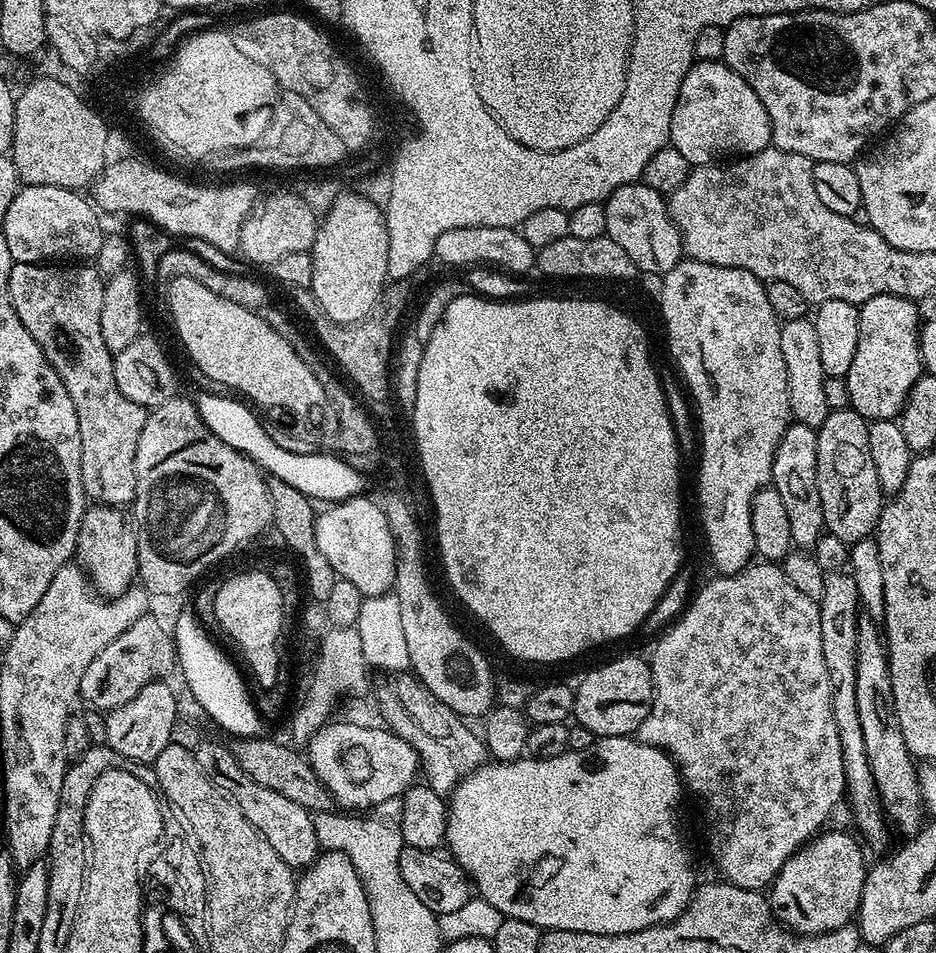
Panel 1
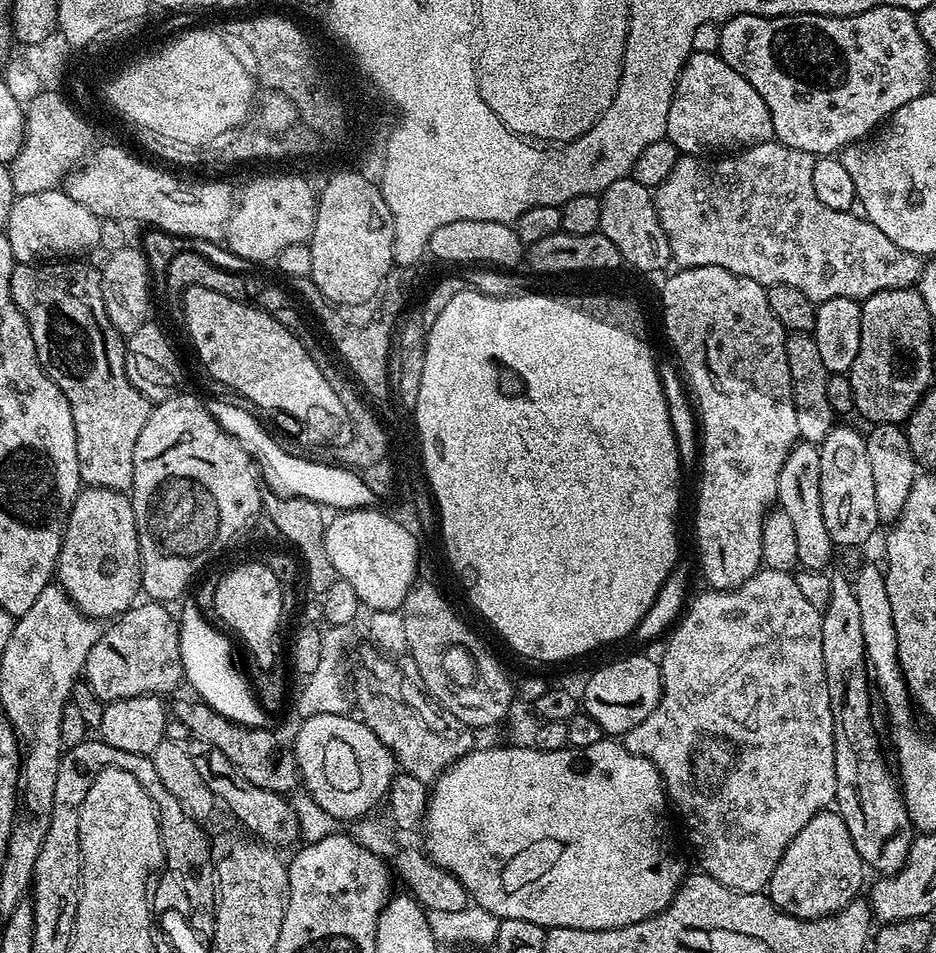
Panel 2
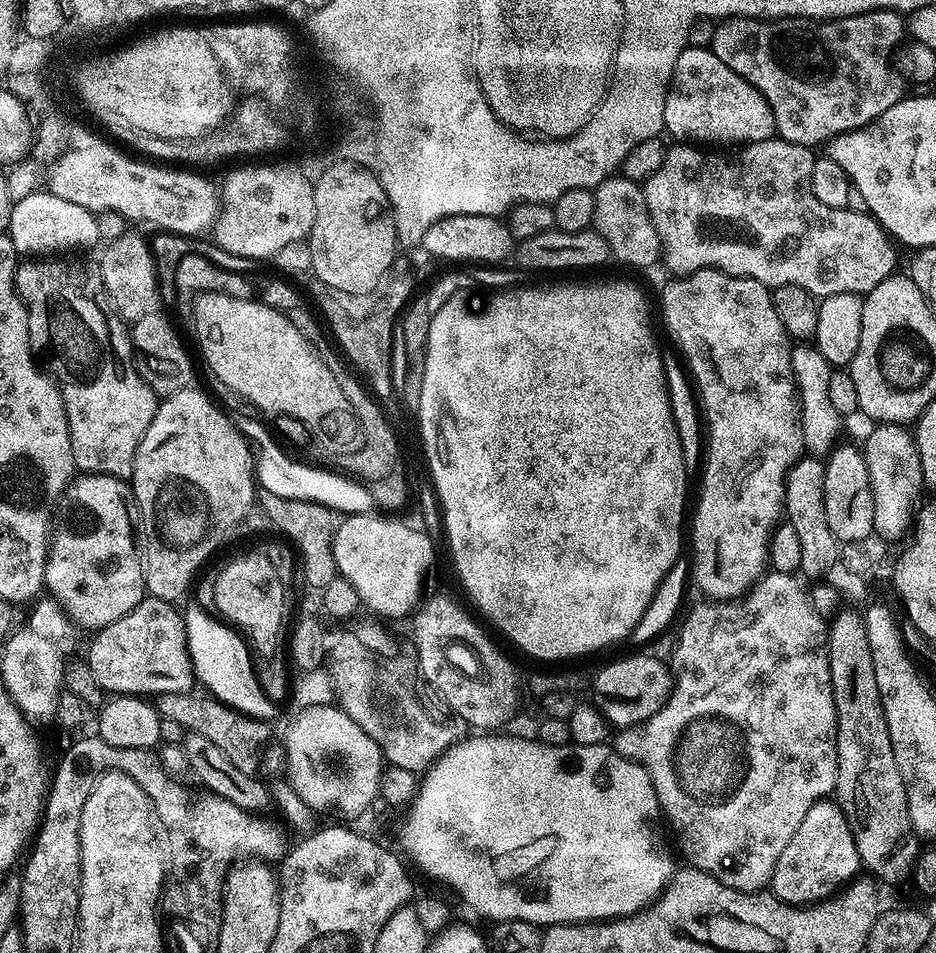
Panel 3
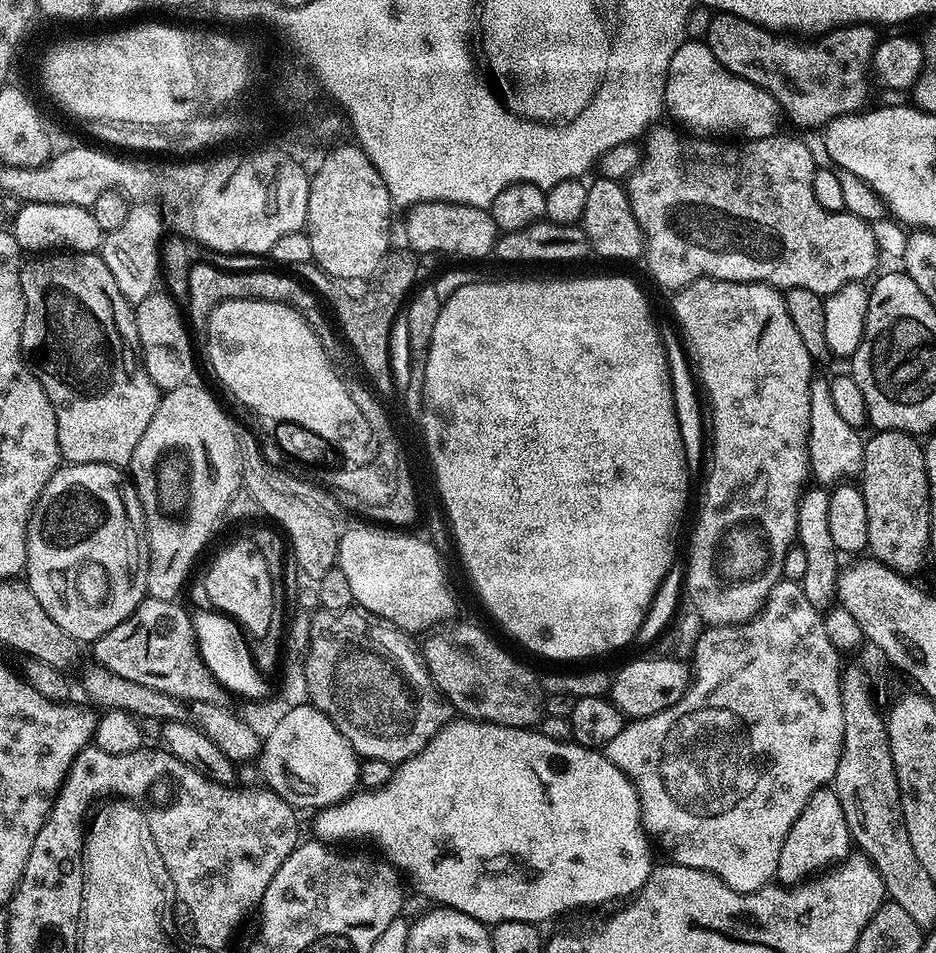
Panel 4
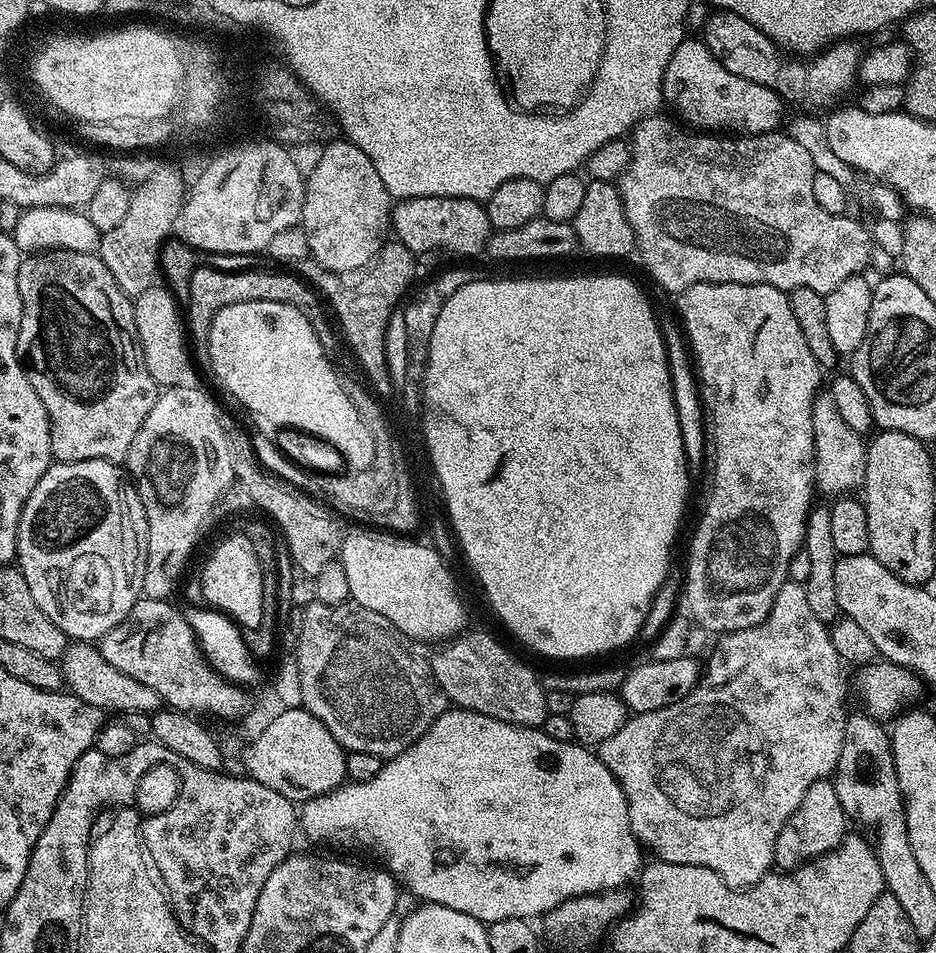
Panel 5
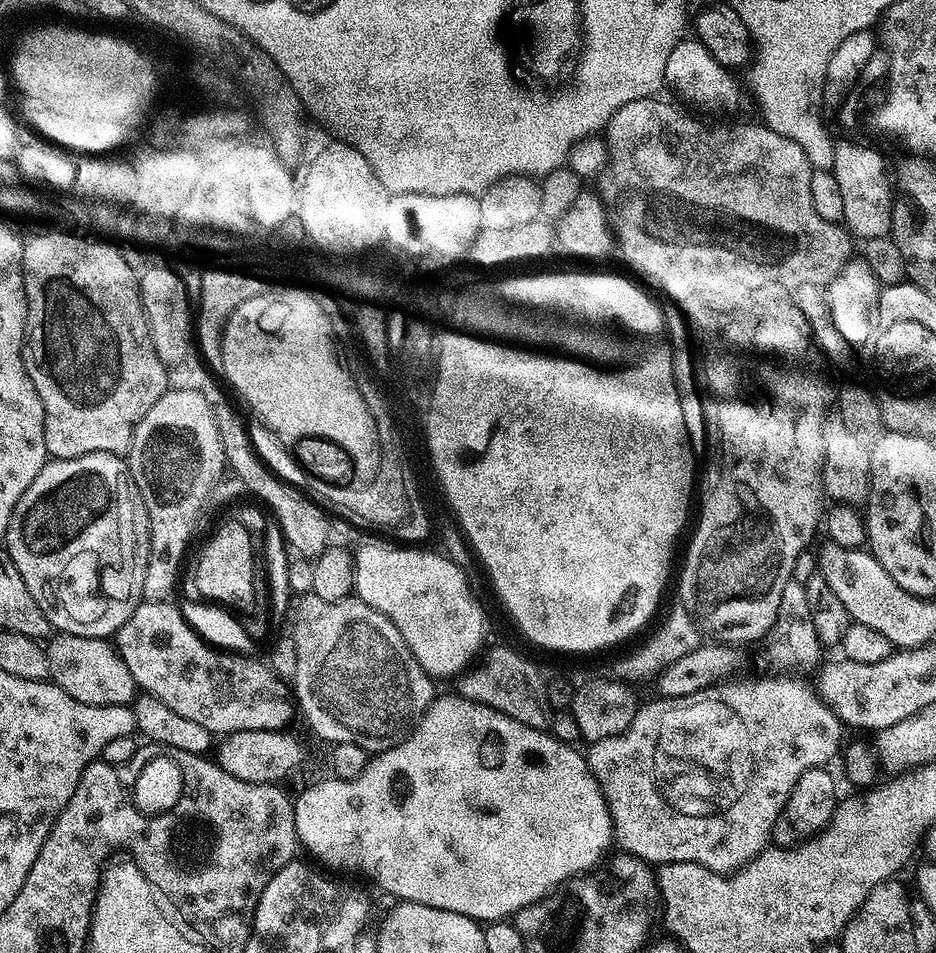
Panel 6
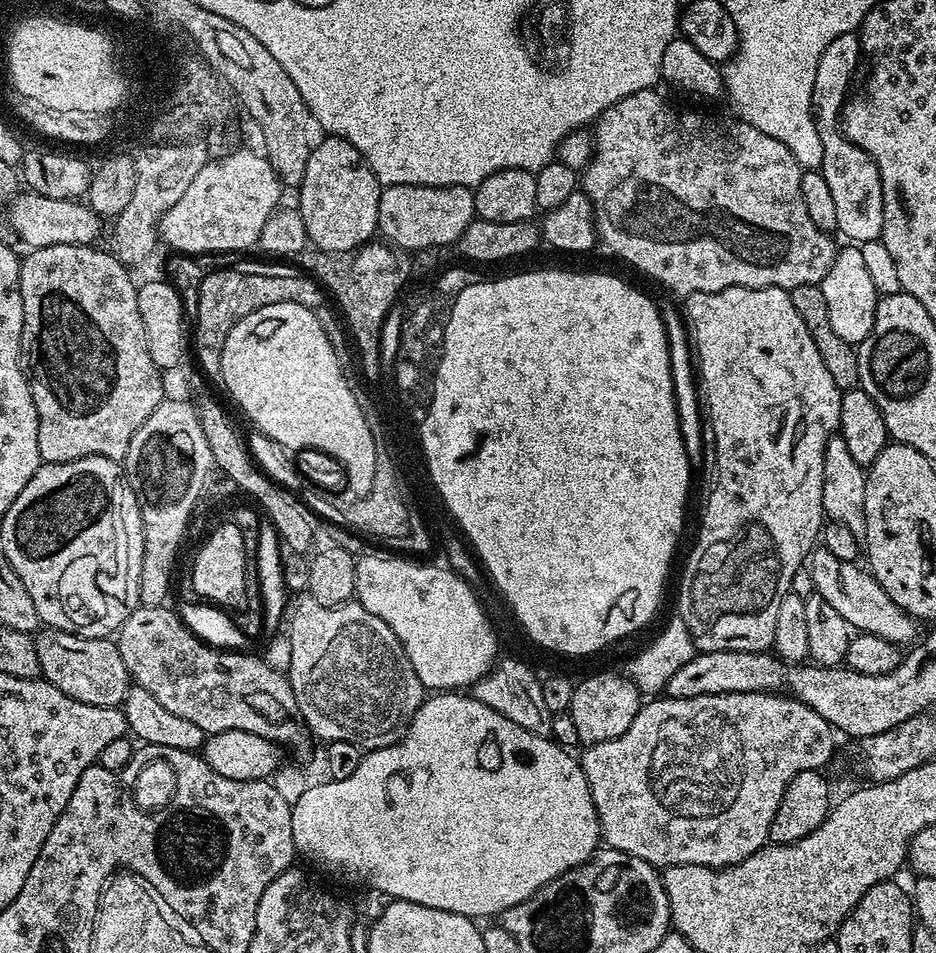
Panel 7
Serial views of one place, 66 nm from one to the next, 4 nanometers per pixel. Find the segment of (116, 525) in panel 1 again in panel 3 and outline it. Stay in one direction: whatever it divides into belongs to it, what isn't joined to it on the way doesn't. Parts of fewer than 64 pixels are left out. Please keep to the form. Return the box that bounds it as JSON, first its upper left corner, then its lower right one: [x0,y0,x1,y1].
[44,474,146,630]

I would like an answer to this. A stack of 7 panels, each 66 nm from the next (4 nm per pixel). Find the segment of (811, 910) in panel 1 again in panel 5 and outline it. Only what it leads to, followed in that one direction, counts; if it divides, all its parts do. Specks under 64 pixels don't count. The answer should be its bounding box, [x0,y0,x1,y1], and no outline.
[774,779,846,870]

